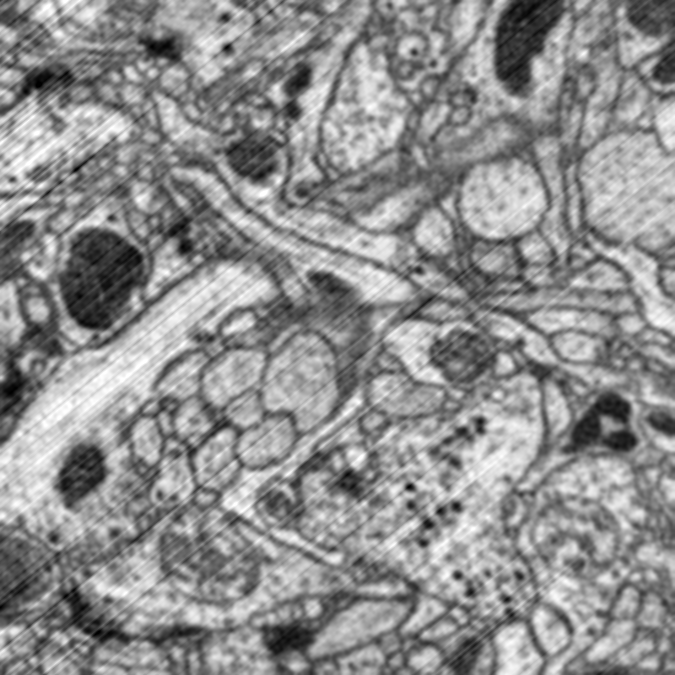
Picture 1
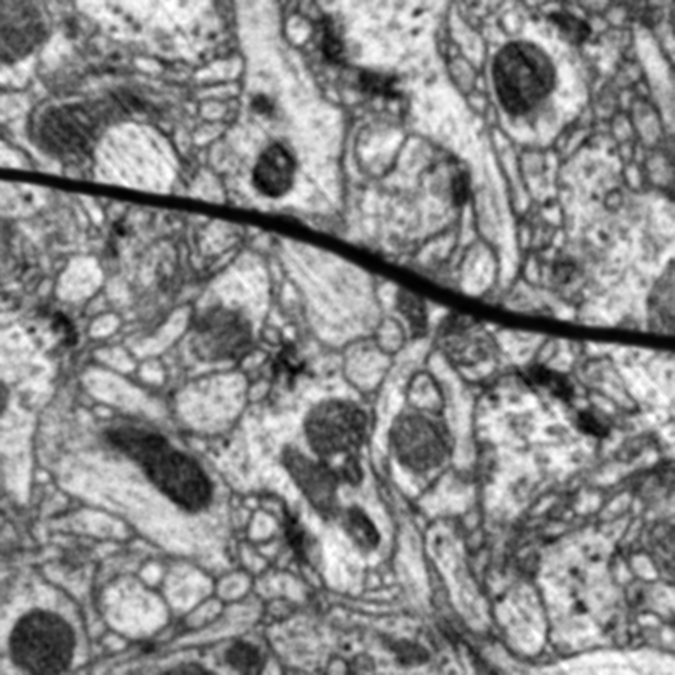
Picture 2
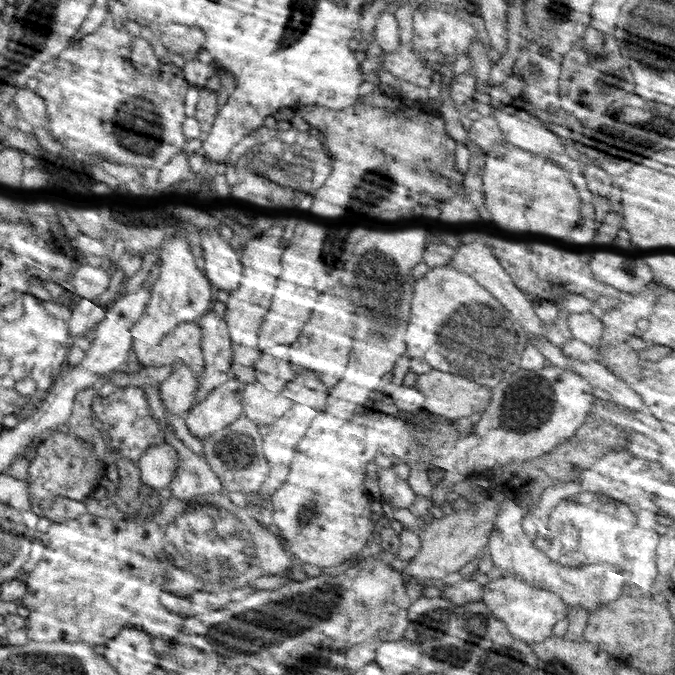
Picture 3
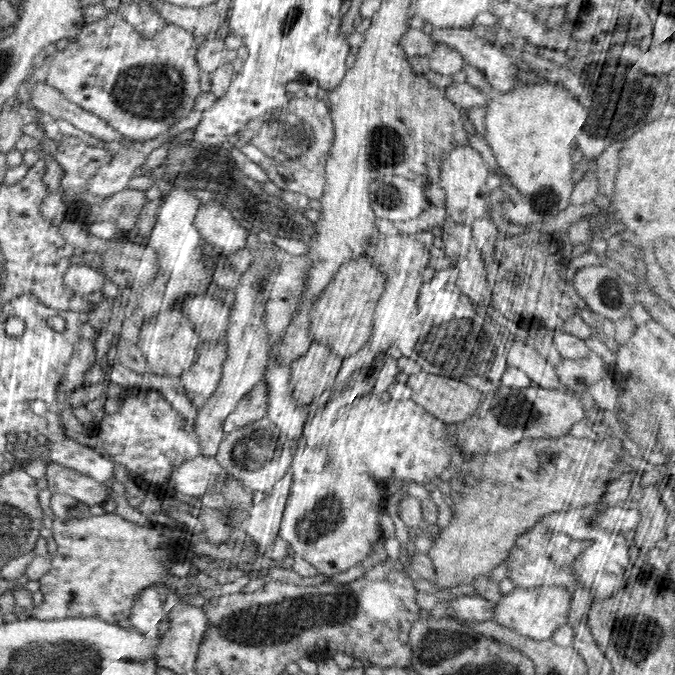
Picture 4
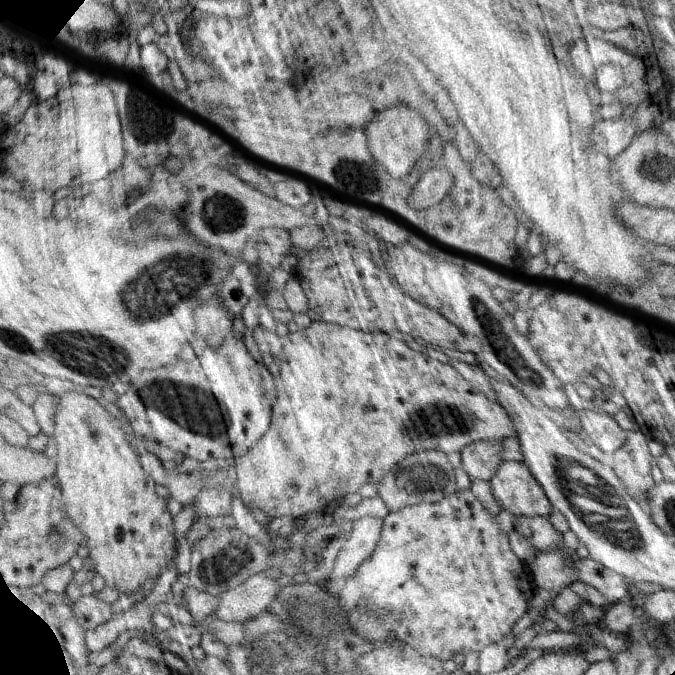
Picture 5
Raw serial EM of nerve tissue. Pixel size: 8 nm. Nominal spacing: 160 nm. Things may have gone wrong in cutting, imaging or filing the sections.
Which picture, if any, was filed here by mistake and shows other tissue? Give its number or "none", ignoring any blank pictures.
5

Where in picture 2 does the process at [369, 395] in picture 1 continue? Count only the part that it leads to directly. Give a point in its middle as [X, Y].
[207, 407]

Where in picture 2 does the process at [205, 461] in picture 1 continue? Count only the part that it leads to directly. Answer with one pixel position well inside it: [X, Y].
[424, 393]

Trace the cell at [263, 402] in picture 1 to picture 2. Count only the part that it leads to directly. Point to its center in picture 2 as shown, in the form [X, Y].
[340, 308]

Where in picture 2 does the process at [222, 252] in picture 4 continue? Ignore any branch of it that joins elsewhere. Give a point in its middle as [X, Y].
[479, 269]

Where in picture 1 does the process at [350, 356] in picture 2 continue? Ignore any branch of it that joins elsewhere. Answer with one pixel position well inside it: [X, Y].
[272, 439]

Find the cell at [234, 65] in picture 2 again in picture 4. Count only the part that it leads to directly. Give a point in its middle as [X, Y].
[476, 52]

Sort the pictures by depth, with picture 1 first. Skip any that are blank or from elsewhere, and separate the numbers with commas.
1, 3, 4, 2

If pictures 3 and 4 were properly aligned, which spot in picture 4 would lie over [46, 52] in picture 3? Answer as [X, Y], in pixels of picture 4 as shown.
[42, 36]

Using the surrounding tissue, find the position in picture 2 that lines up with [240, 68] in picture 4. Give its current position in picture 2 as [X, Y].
[453, 67]

